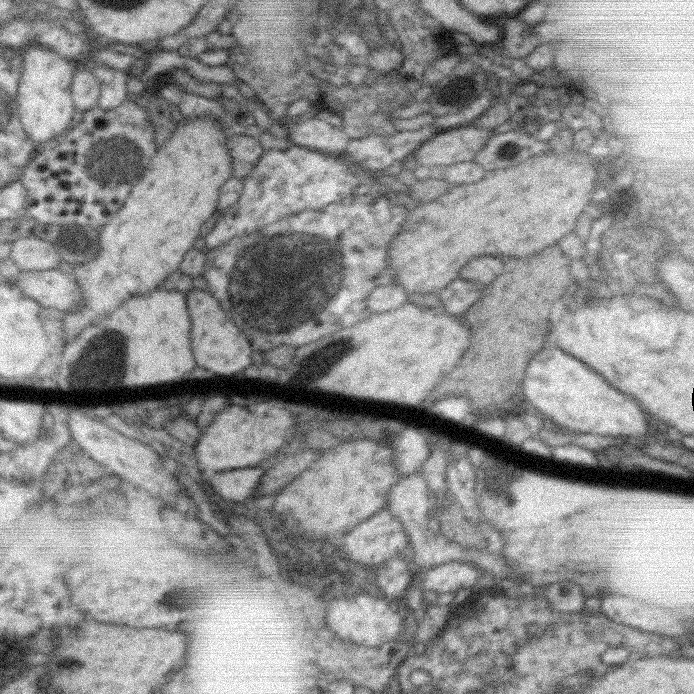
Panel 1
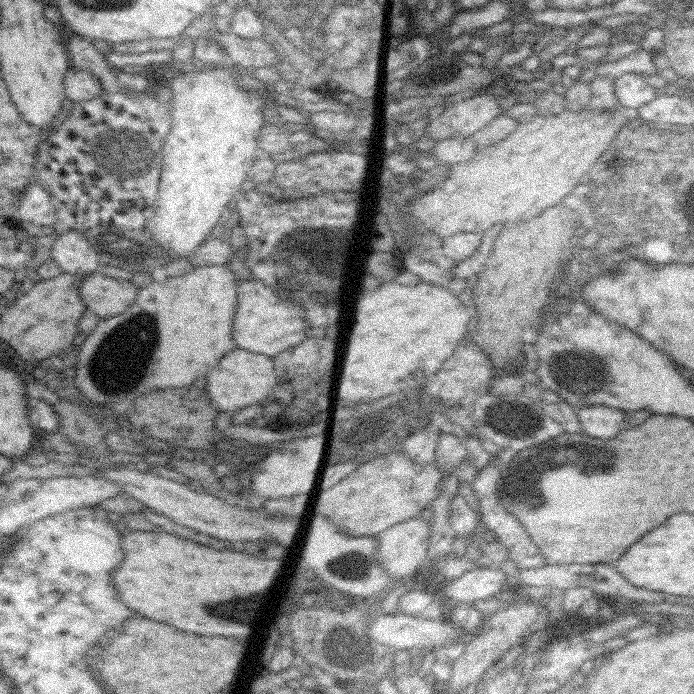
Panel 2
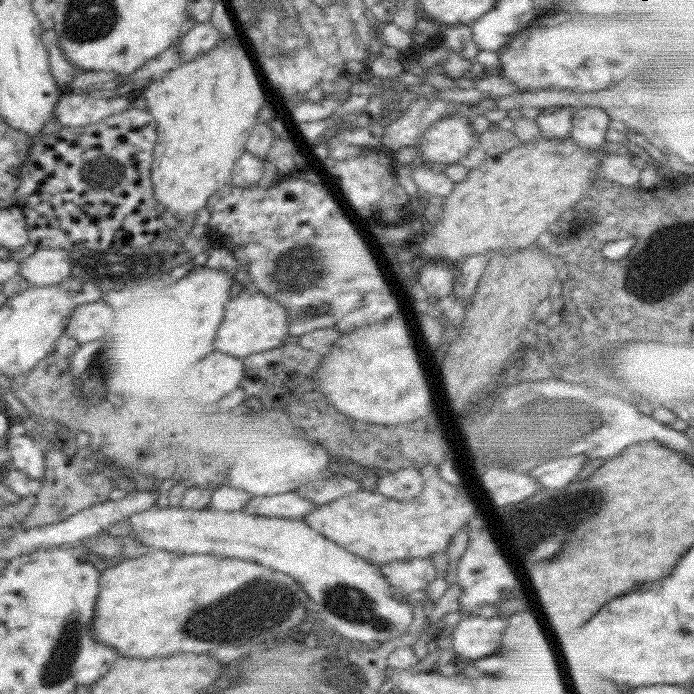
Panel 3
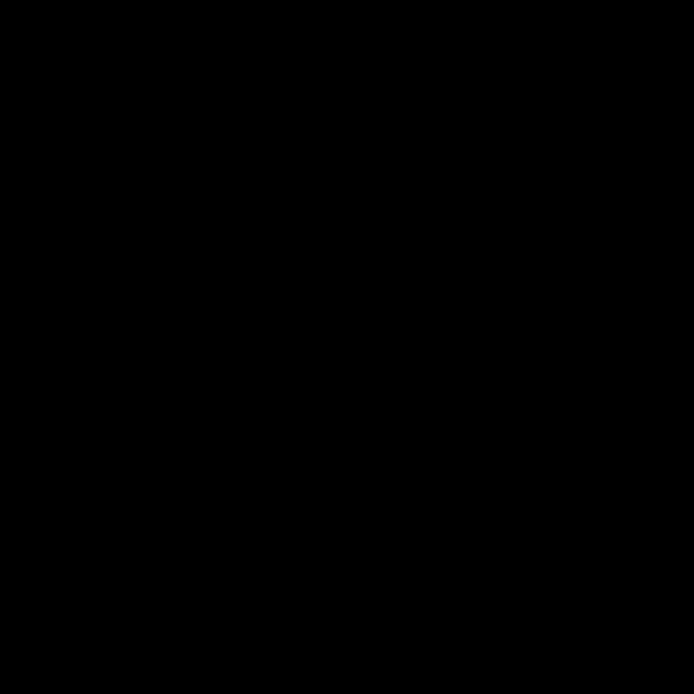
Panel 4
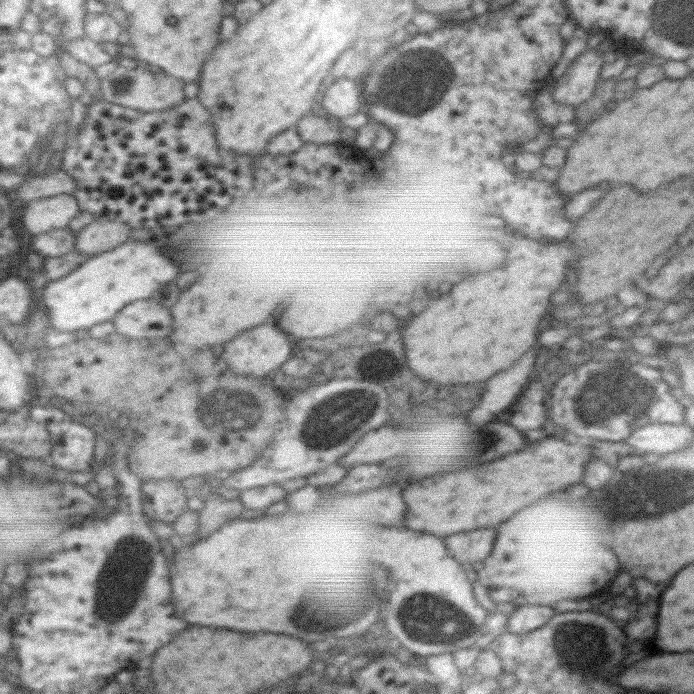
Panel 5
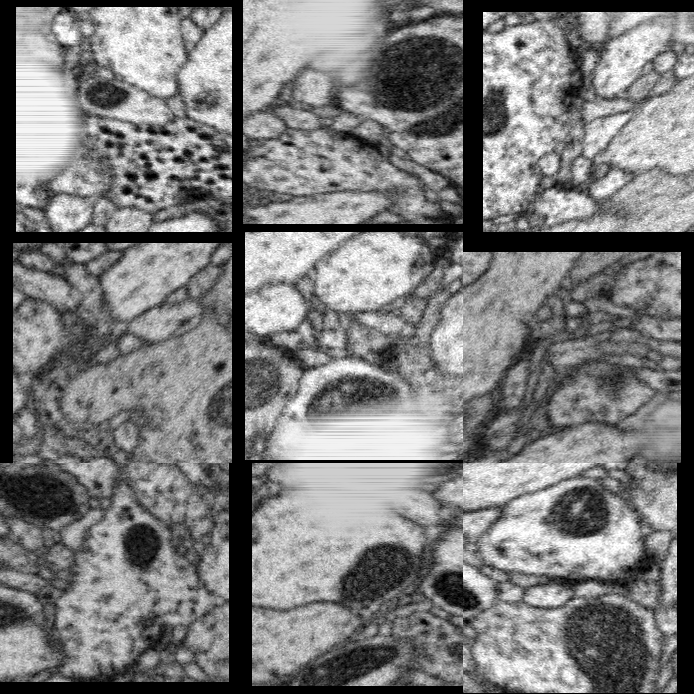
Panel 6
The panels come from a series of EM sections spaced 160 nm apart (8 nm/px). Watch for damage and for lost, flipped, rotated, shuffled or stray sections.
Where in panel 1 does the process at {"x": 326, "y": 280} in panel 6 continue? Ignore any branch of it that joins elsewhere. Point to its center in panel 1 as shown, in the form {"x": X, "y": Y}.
{"x": 217, "y": 344}

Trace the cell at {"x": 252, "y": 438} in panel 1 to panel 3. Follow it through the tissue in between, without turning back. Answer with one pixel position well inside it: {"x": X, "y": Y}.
{"x": 268, "y": 468}

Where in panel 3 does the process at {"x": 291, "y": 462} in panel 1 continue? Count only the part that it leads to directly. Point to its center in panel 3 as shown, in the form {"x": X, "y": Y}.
{"x": 320, "y": 493}

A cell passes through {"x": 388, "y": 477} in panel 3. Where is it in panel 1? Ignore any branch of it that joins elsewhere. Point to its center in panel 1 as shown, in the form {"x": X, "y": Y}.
{"x": 412, "y": 452}

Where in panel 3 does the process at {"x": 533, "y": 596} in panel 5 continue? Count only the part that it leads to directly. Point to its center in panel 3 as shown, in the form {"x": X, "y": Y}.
{"x": 491, "y": 574}

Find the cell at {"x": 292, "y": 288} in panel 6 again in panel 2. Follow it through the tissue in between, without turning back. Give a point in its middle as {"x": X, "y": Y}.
{"x": 244, "y": 378}

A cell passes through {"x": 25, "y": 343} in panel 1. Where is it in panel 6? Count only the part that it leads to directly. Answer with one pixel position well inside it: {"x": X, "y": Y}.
{"x": 149, "y": 272}

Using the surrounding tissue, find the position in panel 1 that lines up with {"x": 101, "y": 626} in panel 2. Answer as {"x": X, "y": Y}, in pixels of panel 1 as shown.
{"x": 80, "y": 635}

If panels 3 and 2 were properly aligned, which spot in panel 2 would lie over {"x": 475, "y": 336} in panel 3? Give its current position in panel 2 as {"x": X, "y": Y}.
{"x": 514, "y": 278}

